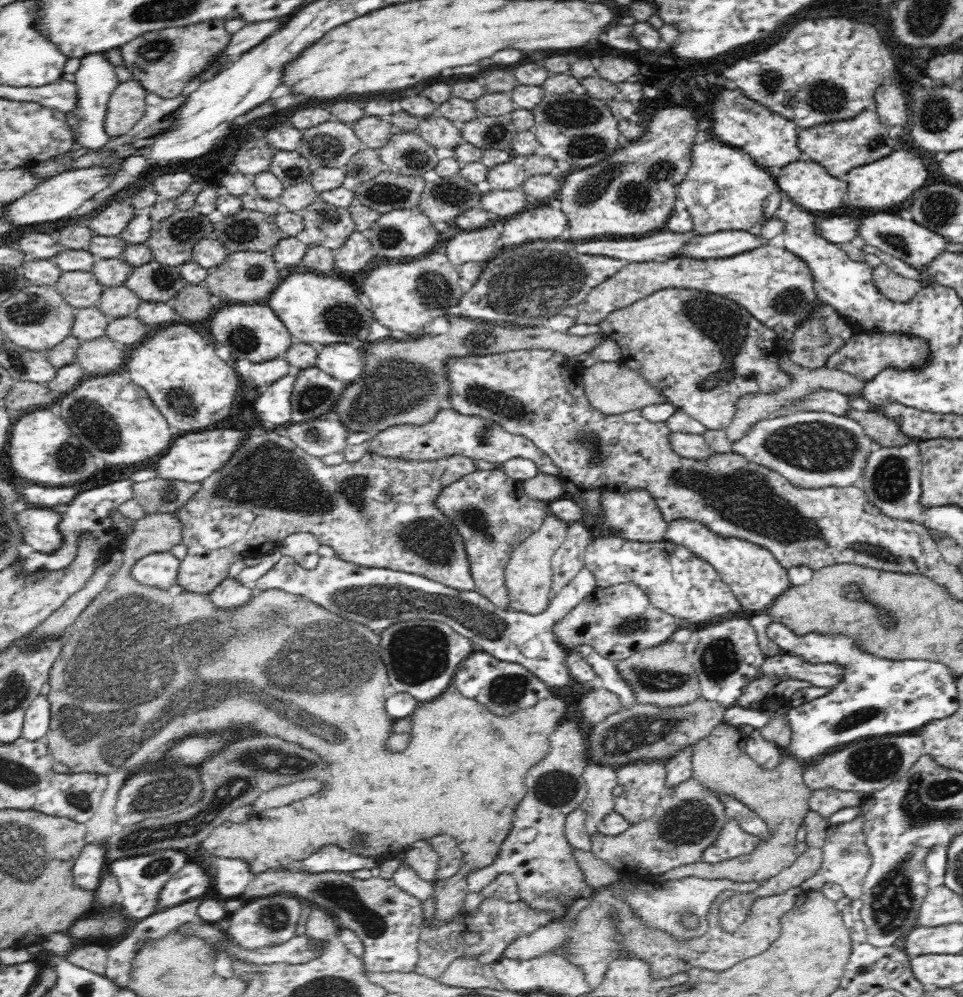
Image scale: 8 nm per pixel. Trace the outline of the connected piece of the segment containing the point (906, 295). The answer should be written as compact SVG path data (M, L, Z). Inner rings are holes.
M884 263L873 269L873 283L880 294L883 294L888 300L898 303L908 302L925 285L921 281L891 272Z

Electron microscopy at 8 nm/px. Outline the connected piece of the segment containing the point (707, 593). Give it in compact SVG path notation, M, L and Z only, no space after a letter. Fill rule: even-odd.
M596 536L586 548L585 567L594 575L598 589L634 584L647 593L650 603L675 616L679 622L700 626L702 622L710 622L711 618L722 618L742 610L740 601L711 564L685 546L668 540L640 542Z

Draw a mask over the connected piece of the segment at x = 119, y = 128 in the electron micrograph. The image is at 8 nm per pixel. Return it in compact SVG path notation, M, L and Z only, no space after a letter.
M137 79L119 82L108 101L104 130L108 136L128 134L131 128L144 116L147 104L144 101L147 90Z

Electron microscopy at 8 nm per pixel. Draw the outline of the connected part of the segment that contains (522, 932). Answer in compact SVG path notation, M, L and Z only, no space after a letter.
M434 896L422 903L425 917L421 922L420 960L415 973L436 980L454 960L461 957L472 957L484 964L492 964L503 955L505 949L517 939L517 936L528 936L544 928L548 923L554 922L553 914L549 910L533 910L522 900L510 902L490 898L484 899L476 912L458 914L453 919L432 925L430 922L434 920L432 914L436 904Z

